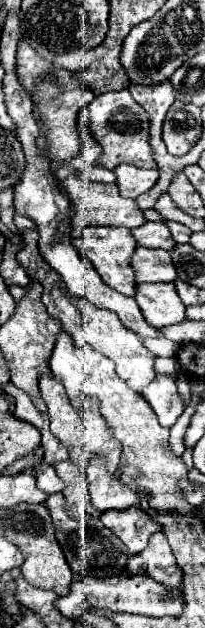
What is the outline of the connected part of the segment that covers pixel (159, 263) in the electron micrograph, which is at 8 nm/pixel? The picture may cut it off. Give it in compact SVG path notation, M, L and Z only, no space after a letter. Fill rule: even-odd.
M137 247L131 263L137 283L157 283L157 281L169 283L177 279L175 265L167 251Z

